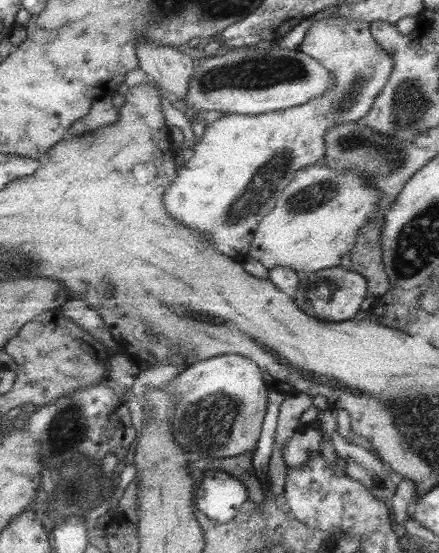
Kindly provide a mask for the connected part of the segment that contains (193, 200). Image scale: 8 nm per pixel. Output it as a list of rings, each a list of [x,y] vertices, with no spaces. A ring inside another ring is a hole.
[[[341,18],[317,20],[305,30],[297,50],[313,56],[323,67],[329,68],[336,84],[322,97],[313,98],[301,106],[253,115],[229,113],[206,126],[203,136],[194,144],[194,153],[185,160],[178,178],[165,191],[166,208],[172,218],[201,232],[210,239],[216,250],[232,258],[248,253],[259,224],[273,211],[283,187],[293,179],[293,175],[321,159],[323,151],[326,151],[327,131],[337,124],[362,119],[393,67],[391,51],[384,50],[372,38],[365,22],[350,22]]]

